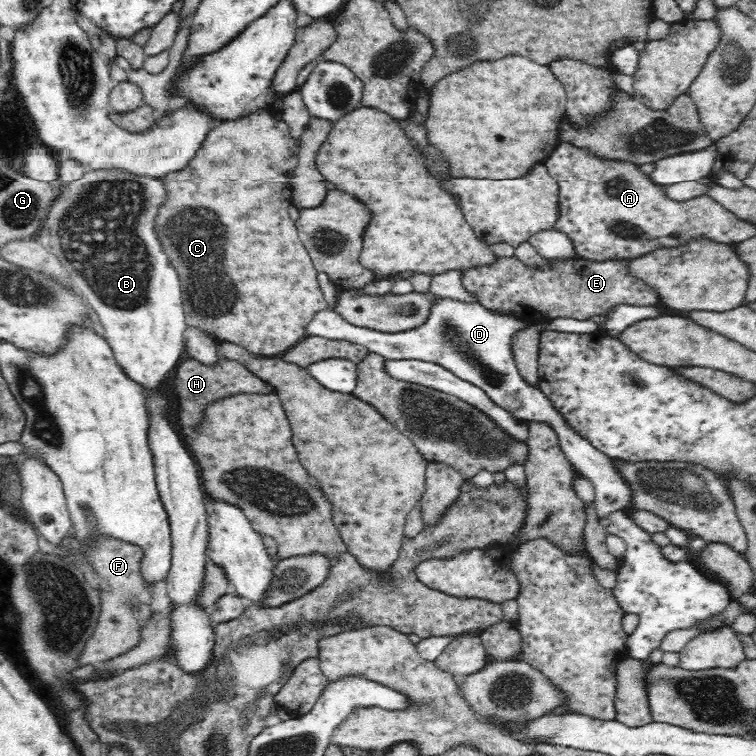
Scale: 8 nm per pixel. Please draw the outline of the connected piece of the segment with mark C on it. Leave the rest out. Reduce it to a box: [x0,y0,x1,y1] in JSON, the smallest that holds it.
[155,107,328,357]

